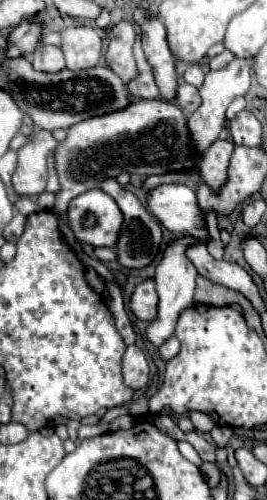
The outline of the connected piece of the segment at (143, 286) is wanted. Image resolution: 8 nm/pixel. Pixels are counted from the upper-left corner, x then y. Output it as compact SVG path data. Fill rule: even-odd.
M145 280L141 282L133 296L131 296L131 310L139 320L155 320L157 318L157 306L159 306L159 296L155 290L155 282L153 280Z

